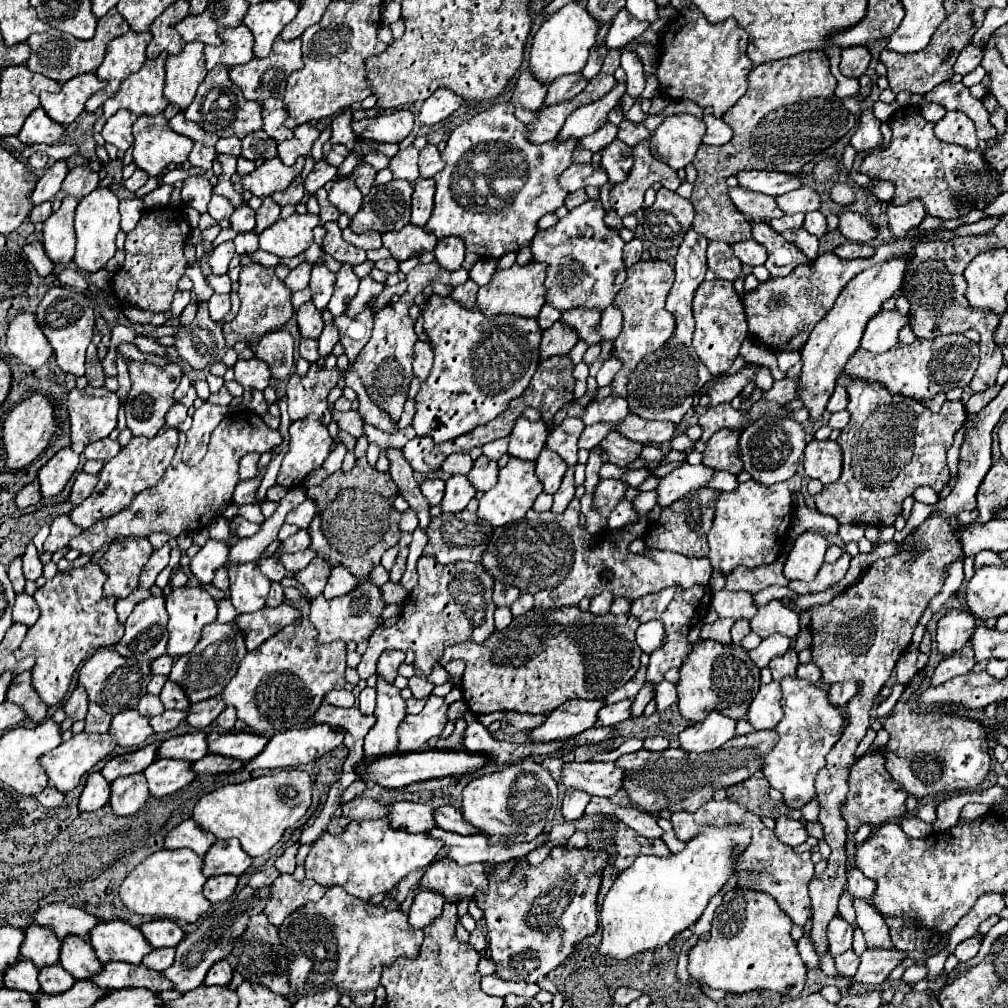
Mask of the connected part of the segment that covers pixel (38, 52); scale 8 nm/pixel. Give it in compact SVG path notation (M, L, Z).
M110 9L110 13L106 13L100 21L98 21L98 29L96 29L96 35L88 41L78 41L76 37L68 35L68 33L62 33L58 29L48 29L44 33L36 33L28 39L28 45L32 47L32 55L30 59L26 61L26 67L30 71L36 71L36 73L42 73L44 77L48 79L54 79L58 83L64 83L76 75L82 75L82 73L96 73L96 69L100 67L104 55L106 55L106 49L108 49L108 43L124 33L128 33L130 27L126 25L126 21L122 19L122 15L116 11L116 9Z

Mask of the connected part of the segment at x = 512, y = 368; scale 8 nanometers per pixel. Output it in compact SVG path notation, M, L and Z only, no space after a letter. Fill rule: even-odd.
M432 295L424 311L424 333L434 351L434 365L416 395L412 427L436 443L460 437L496 419L530 385L540 363L542 329L536 319L518 315L486 317L476 305L464 307L452 297Z

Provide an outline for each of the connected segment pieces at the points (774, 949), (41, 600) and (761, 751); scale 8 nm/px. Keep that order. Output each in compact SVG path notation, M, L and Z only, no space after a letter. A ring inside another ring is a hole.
M730 889L716 909L710 941L698 941L690 949L688 971L696 981L704 981L706 985L728 993L770 989L786 997L798 997L806 983L806 965L798 955L790 929L790 917L782 913L768 893Z
M86 563L84 567L70 569L68 573L58 571L34 593L34 599L40 607L40 619L28 629L20 645L20 653L22 657L26 653L36 657L32 683L48 707L58 705L66 697L72 675L86 657L102 647L118 643L124 635L124 625L118 621L114 611L116 597L104 597L100 593L106 579L108 577L98 563Z
M772 729L754 731L744 737L734 737L724 747L708 753L686 753L682 749L666 749L662 753L654 753L640 749L636 753L622 755L616 765L626 769L624 791L630 795L630 801L638 809L646 813L658 813L662 809L670 809L672 813L690 811L710 801L718 789L726 789L756 775L762 767L762 757L778 743L776 737L778 735Z

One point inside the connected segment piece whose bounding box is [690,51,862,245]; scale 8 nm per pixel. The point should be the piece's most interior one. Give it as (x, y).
(789, 114)

